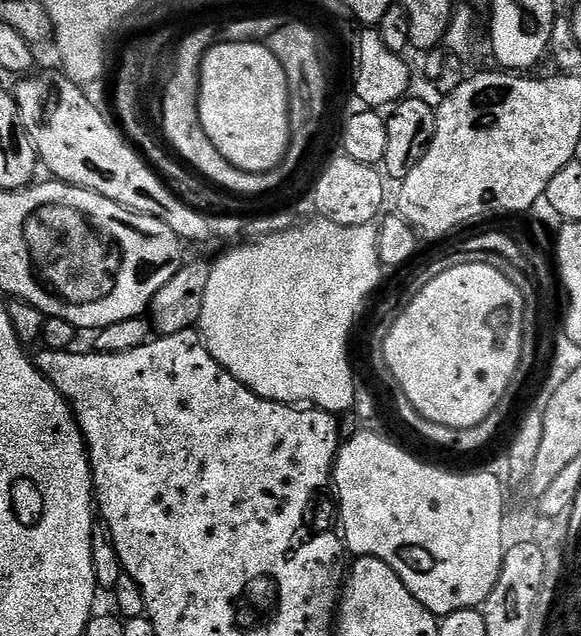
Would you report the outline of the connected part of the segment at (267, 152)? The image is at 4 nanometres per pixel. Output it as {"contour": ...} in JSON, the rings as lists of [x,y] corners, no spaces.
{"contour":[[[217,41],[206,53],[206,57],[202,61],[202,69],[200,70],[200,120],[202,121],[202,127],[206,129],[206,135],[210,137],[210,141],[214,141],[214,149],[218,149],[218,153],[222,153],[222,157],[226,157],[226,161],[230,161],[230,165],[234,165],[246,173],[258,173],[259,175],[267,171],[273,171],[280,166],[285,157],[287,157],[289,146],[294,138],[294,132],[292,132],[292,111],[294,115],[294,100],[288,89],[286,73],[282,69],[278,57],[274,57],[272,50],[263,42]]]}

